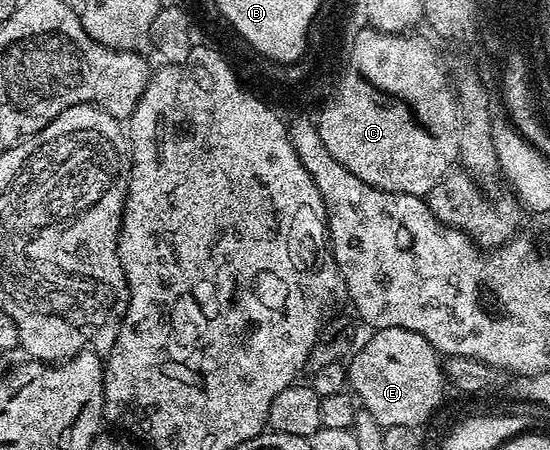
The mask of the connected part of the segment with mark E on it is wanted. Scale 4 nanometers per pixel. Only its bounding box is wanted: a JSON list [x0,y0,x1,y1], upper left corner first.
[347,328,446,429]

